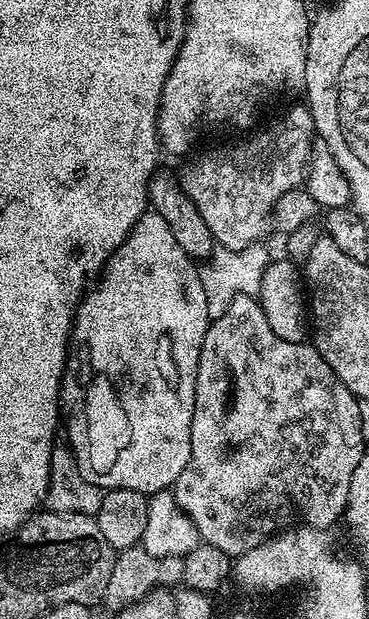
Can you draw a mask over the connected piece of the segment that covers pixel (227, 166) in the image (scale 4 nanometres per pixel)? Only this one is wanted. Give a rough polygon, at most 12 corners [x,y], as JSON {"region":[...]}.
{"region":[[311,108],[178,176],[220,248],[260,242],[307,177]]}

